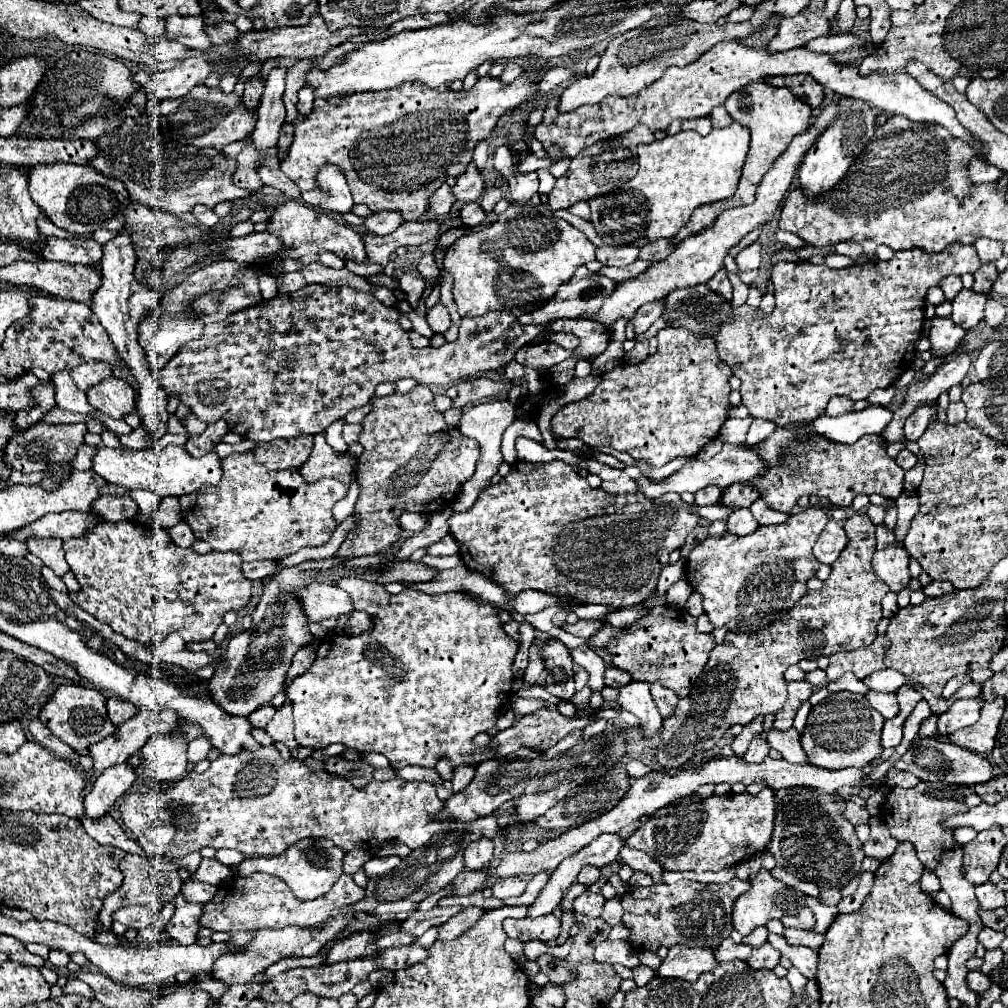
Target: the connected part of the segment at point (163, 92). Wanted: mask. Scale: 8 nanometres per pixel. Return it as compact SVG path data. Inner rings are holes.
M187 58L167 72L151 74L145 92L155 94L161 100L179 98L185 96L191 88L203 84L211 70L213 66L207 58Z

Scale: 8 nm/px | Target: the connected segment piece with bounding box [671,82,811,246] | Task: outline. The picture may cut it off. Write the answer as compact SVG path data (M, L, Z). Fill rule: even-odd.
M755 82L755 84L743 86L743 90L737 90L735 94L731 94L731 98L727 98L725 108L727 108L727 112L731 114L731 118L735 122L739 122L739 124L743 124L743 126L747 126L751 130L751 148L749 148L749 154L747 154L747 160L745 160L745 166L743 166L743 176L741 176L739 188L733 194L733 198L699 206L693 212L691 220L677 232L675 238L671 238L673 246L677 246L679 242L683 242L689 236L699 234L703 228L713 226L717 216L721 212L725 212L727 208L751 204L751 200L755 200L757 186L763 180L763 176L767 174L767 170L773 166L773 162L779 158L779 154L783 154L787 150L793 136L807 130L809 118L811 118L811 108L805 102L801 102L791 90L775 88L775 86L767 84L767 82Z

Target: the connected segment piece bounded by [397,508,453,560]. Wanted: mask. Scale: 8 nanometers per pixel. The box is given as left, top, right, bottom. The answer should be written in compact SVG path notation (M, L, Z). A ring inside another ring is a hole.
M445 508L441 514L429 514L429 524L423 532L415 534L413 538L405 540L403 542L403 548L397 552L397 560L407 560L417 548L421 546L427 546L427 544L435 544L439 542L441 538L449 536L451 534L451 528L447 524L447 520L451 518L451 508Z

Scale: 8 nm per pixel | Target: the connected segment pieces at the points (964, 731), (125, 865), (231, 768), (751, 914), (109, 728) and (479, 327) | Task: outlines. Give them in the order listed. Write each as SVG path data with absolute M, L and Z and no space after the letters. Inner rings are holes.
M979 694L977 698L981 698L981 718L979 718L979 722L969 726L969 728L961 728L961 730L953 732L949 736L949 740L953 744L959 744L961 748L975 752L975 754L987 756L987 754L991 754L991 750L995 746L995 736L997 736L999 722L1001 722L1003 710L1007 706L1007 700L997 698L993 702L987 702L983 698L983 694Z
M127 854L121 860L121 872L125 876L123 884L119 886L119 890L115 890L113 894L109 894L105 898L105 906L99 914L101 924L103 926L111 926L111 914L123 906L133 906L133 904L149 904L149 902L173 902L173 898L179 894L181 890L181 878L179 878L179 866L173 862L165 862L165 860L151 860L147 856L139 856L139 854Z
M275 746L261 748L257 752L241 752L235 756L219 756L211 766L197 774L189 772L183 780L161 784L159 788L149 784L147 792L127 792L121 798L119 810L125 828L133 834L139 846L147 854L159 854L165 858L183 858L189 852L197 852L205 846L215 850L233 848L247 856L277 856L301 838L331 838L335 846L343 850L369 850L379 848L383 842L399 840L411 850L425 846L445 822L431 822L429 816L441 810L443 802L435 794L435 786L429 782L407 782L399 776L387 782L371 782L367 790L355 790L343 778L331 778L325 770L313 770L303 760L283 760Z
M759 870L751 880L749 880L751 888L741 894L735 904L733 904L733 928L741 934L741 936L747 936L753 932L753 928L757 926L765 926L769 920L773 918L783 918L783 914L795 914L797 908L805 906L805 894L801 894L799 890L795 888L789 888L785 886L783 882L775 880L767 870Z
M61 684L49 702L41 708L39 720L67 746L71 746L75 752L85 754L87 748L107 736L111 736L117 728L111 724L107 718L107 708L105 708L105 696L95 690L95 688L85 688L77 684Z
M309 284L291 294L277 294L263 302L263 306L243 310L243 314L233 314L227 322L205 326L197 340L187 342L165 368L157 370L155 380L167 392L167 398L175 394L199 420L207 424L225 420L231 432L263 444L275 438L297 438L301 434L315 436L335 420L343 418L349 410L365 406L375 394L377 384L383 382L397 382L411 376L425 386L447 386L457 384L457 380L477 378L483 372L511 362L515 352L541 336L545 328L545 324L521 326L517 318L507 312L487 312L479 318L463 318L455 342L441 348L427 346L417 350L411 346L409 334L399 324L399 310L385 306L373 292L359 292L351 286L331 288Z

